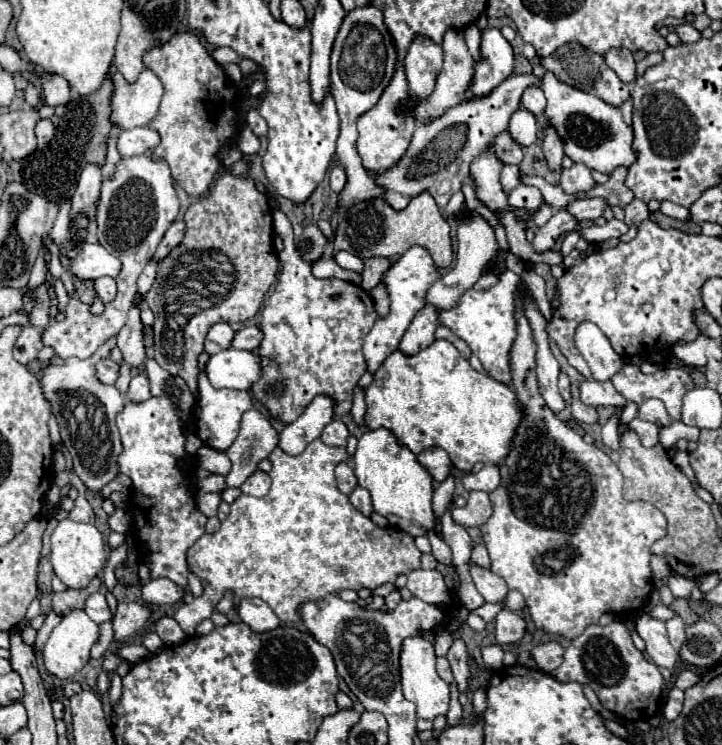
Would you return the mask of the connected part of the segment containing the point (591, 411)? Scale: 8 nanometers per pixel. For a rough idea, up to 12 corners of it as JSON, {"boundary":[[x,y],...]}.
{"boundary":[[572,383],[572,415],[582,423],[598,421],[596,409],[580,401],[580,389]]}

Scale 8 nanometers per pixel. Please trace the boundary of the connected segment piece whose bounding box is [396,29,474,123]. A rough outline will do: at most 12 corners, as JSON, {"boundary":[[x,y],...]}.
{"boundary":[[460,29],[442,41],[444,67],[434,91],[408,97],[396,113],[434,121],[464,101],[474,59]]}

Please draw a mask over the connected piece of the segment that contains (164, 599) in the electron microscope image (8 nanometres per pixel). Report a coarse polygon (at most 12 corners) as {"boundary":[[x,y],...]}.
{"boundary":[[170,579],[144,585],[148,605],[170,605],[184,599],[184,589]]}

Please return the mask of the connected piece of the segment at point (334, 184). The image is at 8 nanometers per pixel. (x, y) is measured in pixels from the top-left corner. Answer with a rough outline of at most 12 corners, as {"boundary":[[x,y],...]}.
{"boundary":[[342,165],[332,167],[330,187],[340,193],[346,185],[346,173]]}

